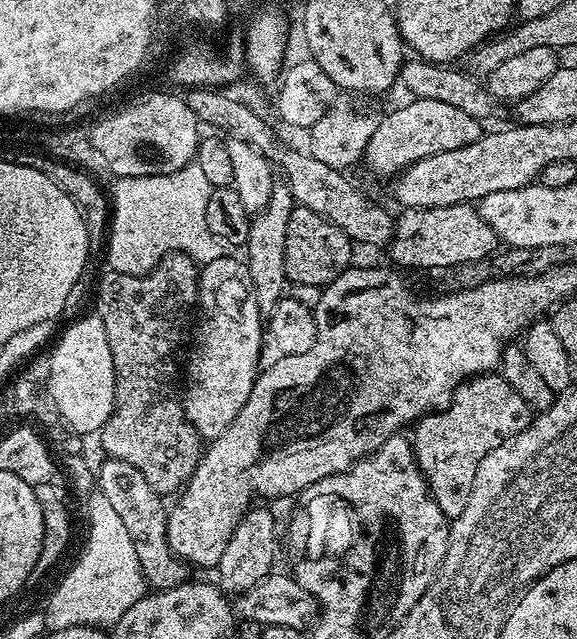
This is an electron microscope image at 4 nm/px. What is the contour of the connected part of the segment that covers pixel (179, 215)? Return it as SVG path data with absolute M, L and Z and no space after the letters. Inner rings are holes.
M187 166L148 176L119 176L113 182L115 184L108 188L108 204L112 211L108 216L108 243L104 248L109 271L143 276L146 271L159 267L170 251L180 251L190 240L190 228L197 224L199 227L206 219L211 185L208 179L199 175L197 167Z

